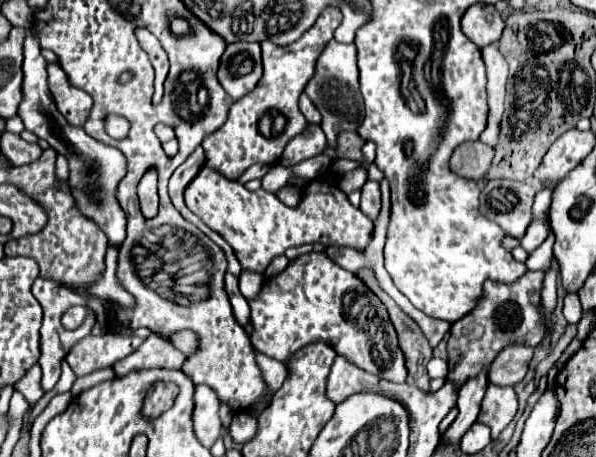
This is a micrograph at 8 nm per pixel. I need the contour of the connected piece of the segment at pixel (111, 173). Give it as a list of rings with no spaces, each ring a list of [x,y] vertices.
[[[35,28],[27,32],[25,36],[25,60],[23,60],[23,100],[19,104],[19,116],[25,124],[25,128],[33,134],[37,134],[39,138],[47,140],[49,146],[57,152],[63,154],[69,160],[69,186],[73,190],[73,196],[77,198],[77,206],[81,206],[81,212],[89,218],[93,218],[93,222],[97,222],[97,226],[101,226],[101,230],[105,230],[109,244],[113,246],[121,246],[121,242],[125,240],[125,212],[121,210],[117,198],[115,198],[115,190],[117,190],[117,182],[123,178],[125,174],[125,156],[111,146],[105,146],[93,138],[89,138],[85,134],[83,128],[75,128],[69,126],[65,122],[65,118],[59,114],[59,110],[55,108],[55,102],[49,94],[47,88],[47,76],[45,76],[45,58],[39,52],[39,42],[37,42],[37,32]]]

